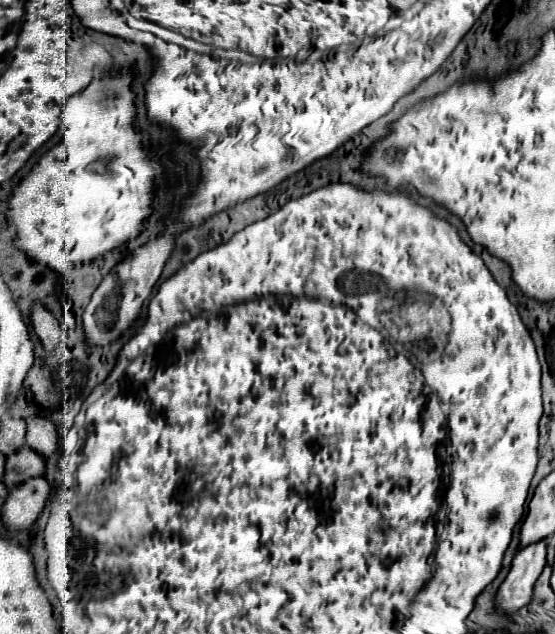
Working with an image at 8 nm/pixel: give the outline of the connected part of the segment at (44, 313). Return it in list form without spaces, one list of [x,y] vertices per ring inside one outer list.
[[[35,303],[31,307],[31,321],[33,321],[35,333],[39,335],[45,349],[55,349],[63,337],[63,331],[61,331],[57,317],[45,305]]]

